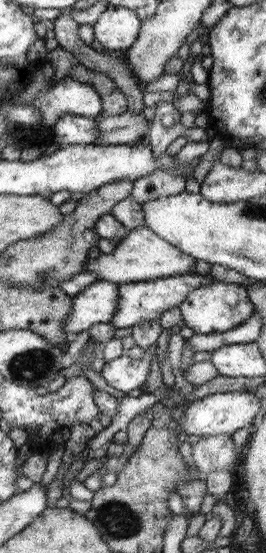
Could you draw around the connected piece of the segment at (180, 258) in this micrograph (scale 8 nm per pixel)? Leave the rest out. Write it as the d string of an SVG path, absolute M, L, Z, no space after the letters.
M143 226L129 232L126 239L122 240L110 254L100 252L97 259L89 258L89 261L85 264L84 271L94 273L97 276L97 280L107 280L121 285L122 283L155 281L164 277L168 278L190 273L190 268L194 266L195 262L196 259L192 255L186 254L184 251L181 252L176 245L166 242L150 228Z

